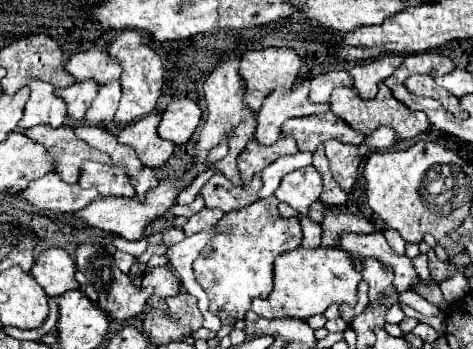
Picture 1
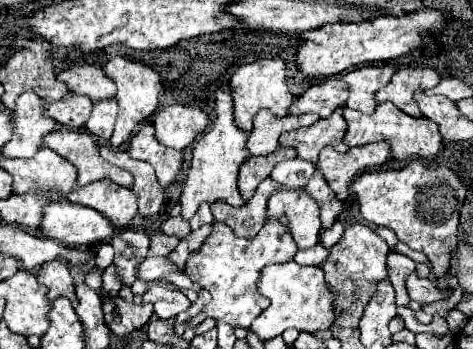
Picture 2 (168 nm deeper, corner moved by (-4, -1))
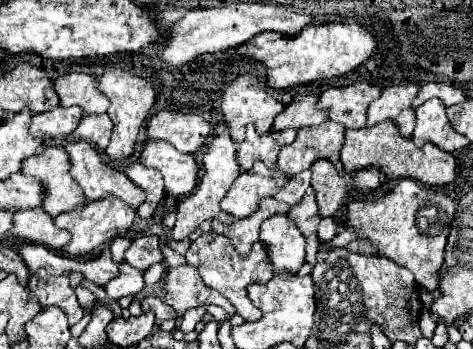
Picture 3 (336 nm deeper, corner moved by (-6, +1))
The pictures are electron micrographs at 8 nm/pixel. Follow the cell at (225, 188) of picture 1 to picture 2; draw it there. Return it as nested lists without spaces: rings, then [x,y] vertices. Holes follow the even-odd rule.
[[[267,177],[259,183],[255,197],[249,199],[245,205],[241,207],[231,207],[225,203],[213,203],[211,205],[211,213],[215,217],[215,221],[225,223],[237,237],[245,237],[251,239],[259,233],[259,229],[265,223],[265,207],[267,207],[267,199],[275,193],[277,183]]]

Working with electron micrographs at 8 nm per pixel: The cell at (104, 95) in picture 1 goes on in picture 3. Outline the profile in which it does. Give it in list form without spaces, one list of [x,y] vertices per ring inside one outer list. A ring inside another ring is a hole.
[[[107,113],[85,115],[79,123],[79,127],[75,129],[73,137],[89,141],[89,143],[97,145],[99,149],[105,149],[109,143],[109,137],[111,137],[111,129],[113,129],[113,121],[109,119]]]

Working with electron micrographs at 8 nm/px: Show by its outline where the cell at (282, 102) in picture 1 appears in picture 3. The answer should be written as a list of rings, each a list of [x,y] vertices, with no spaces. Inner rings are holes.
[[[247,125],[247,137],[237,145],[237,161],[243,171],[249,171],[255,161],[265,161],[267,167],[275,167],[281,145],[293,143],[297,137],[297,129],[269,131],[259,133],[255,125]]]

